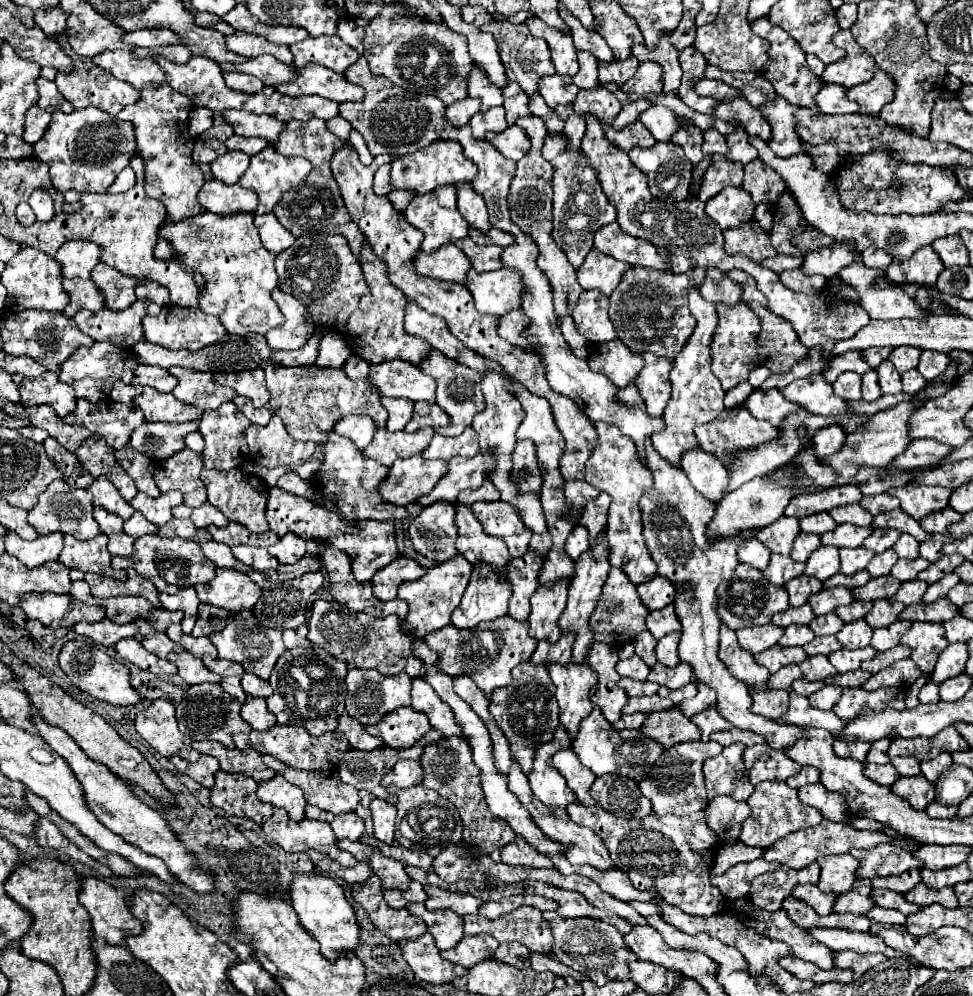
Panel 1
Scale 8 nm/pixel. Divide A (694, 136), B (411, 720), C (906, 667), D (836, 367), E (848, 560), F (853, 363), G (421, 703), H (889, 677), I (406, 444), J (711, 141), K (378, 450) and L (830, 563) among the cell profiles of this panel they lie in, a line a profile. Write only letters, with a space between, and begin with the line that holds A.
A
B
C H
D F
E
G
I K
J
L

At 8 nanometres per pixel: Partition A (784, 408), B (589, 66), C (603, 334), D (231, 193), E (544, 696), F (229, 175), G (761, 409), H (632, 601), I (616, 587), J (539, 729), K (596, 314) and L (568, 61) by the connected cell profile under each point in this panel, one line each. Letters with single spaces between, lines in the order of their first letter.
A G
B
C K
D
E J
F
H I
L

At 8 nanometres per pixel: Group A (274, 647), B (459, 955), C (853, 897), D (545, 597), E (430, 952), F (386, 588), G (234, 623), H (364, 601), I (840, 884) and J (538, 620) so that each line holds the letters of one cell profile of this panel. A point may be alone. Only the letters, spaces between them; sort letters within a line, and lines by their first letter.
A G
B
C
D J
E
F
H
I

